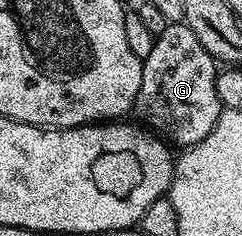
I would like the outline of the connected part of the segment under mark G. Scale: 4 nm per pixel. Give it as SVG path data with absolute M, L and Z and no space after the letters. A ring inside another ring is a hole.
M184 21L168 22L165 32L156 34L153 52L149 52L149 56L143 59L141 88L137 92L134 117L139 117L138 121L146 129L166 140L172 147L195 146L201 140L205 140L205 136L209 136L209 132L213 132L220 114L224 111L215 87L216 73L215 57L209 52L205 52L201 40L197 40L197 36L193 36L193 28L189 28Z

